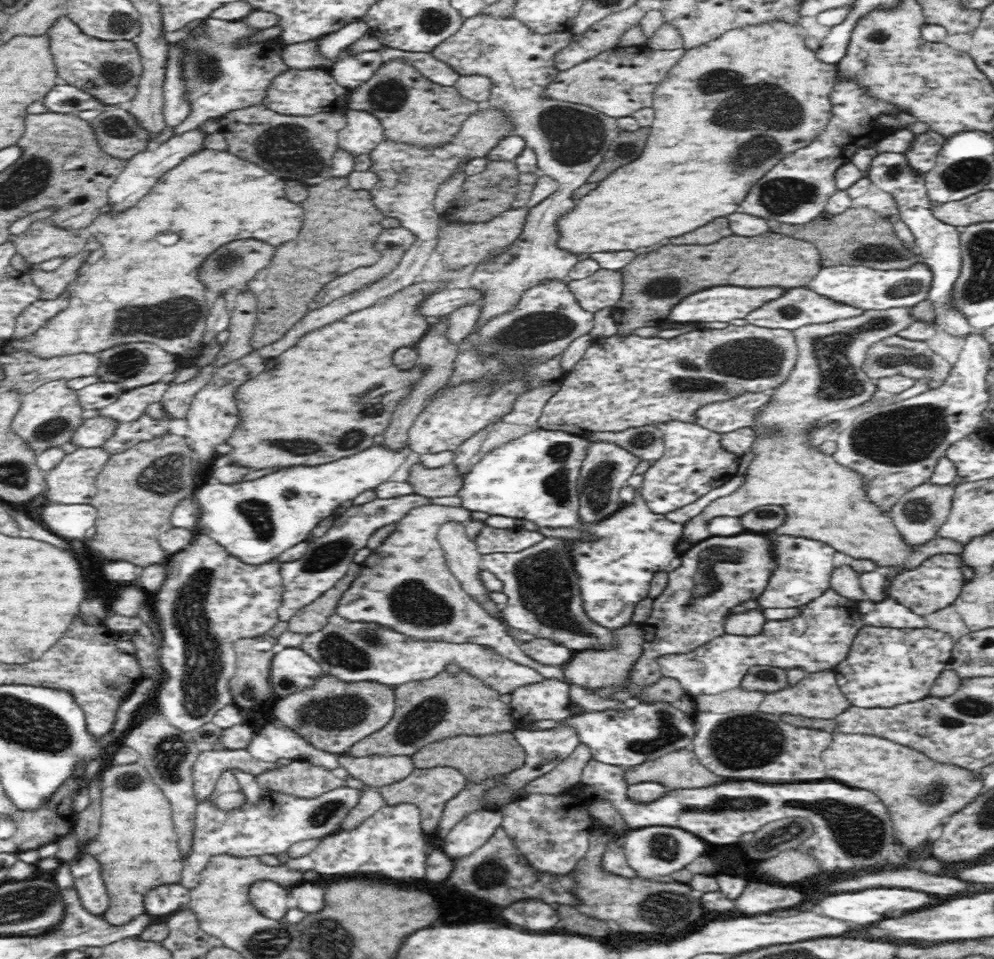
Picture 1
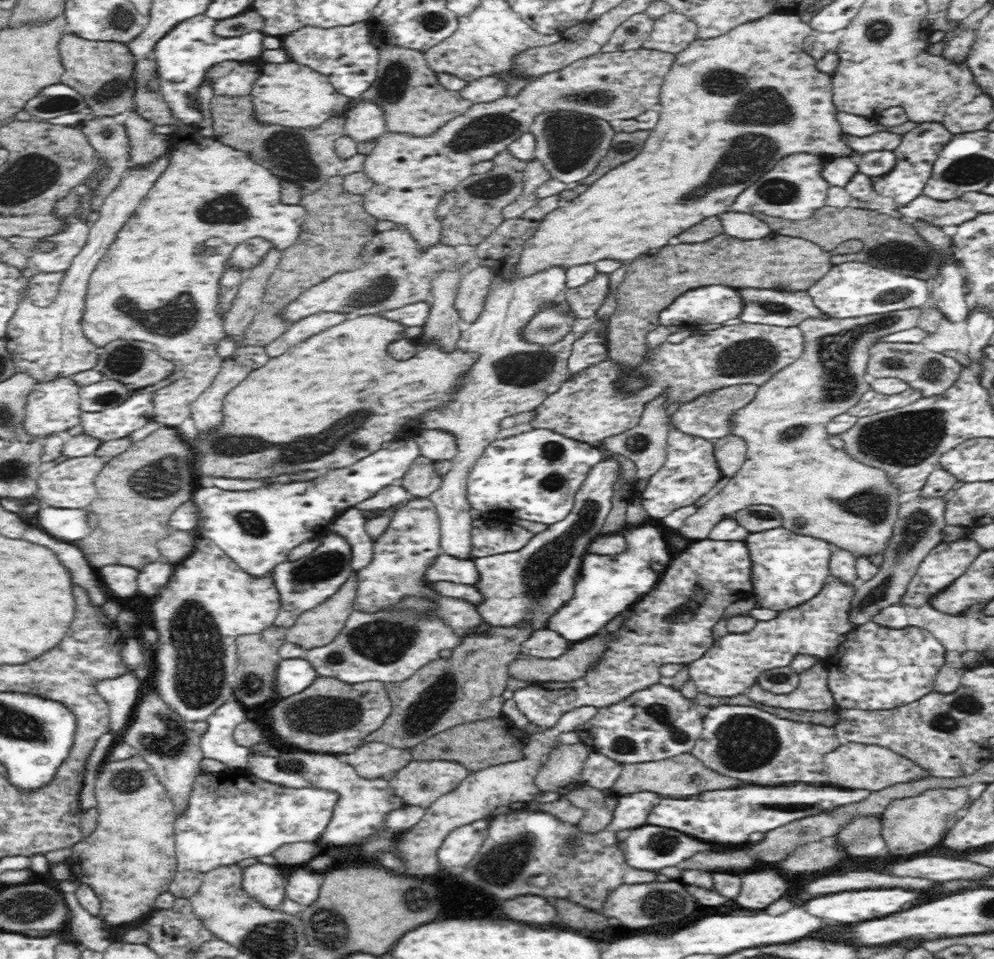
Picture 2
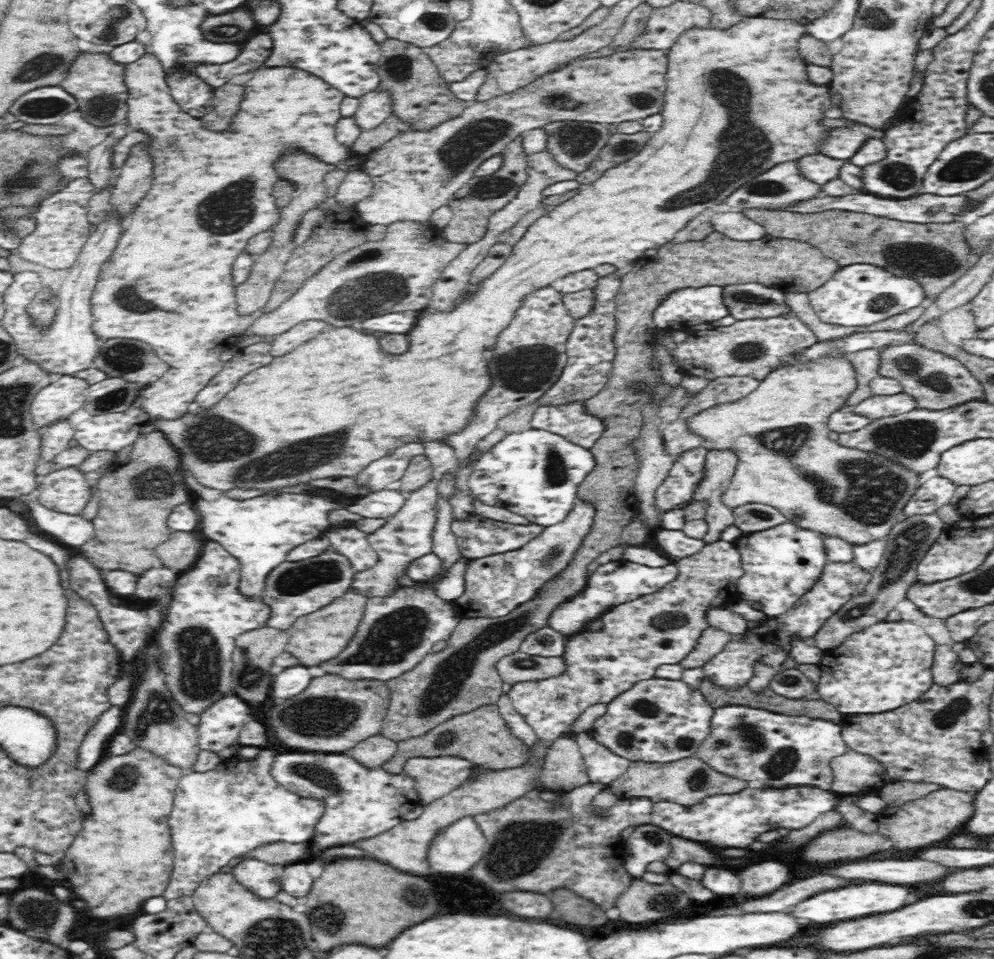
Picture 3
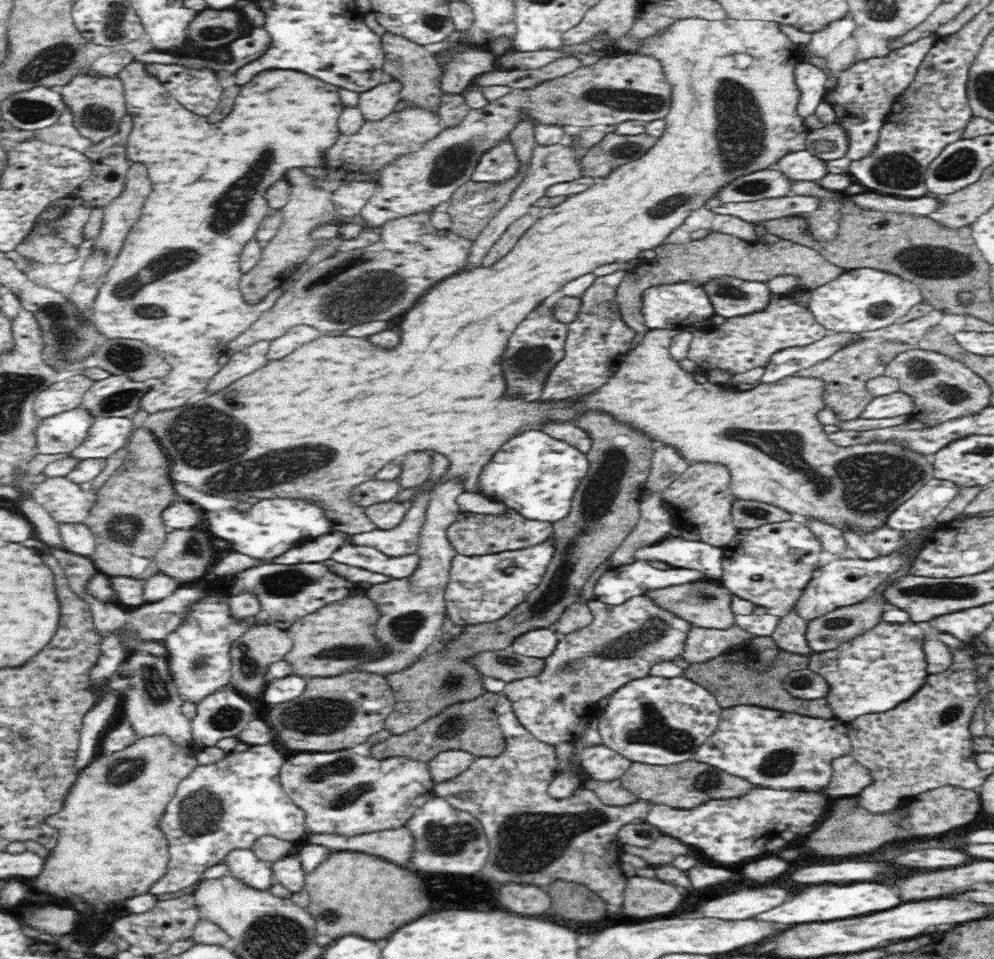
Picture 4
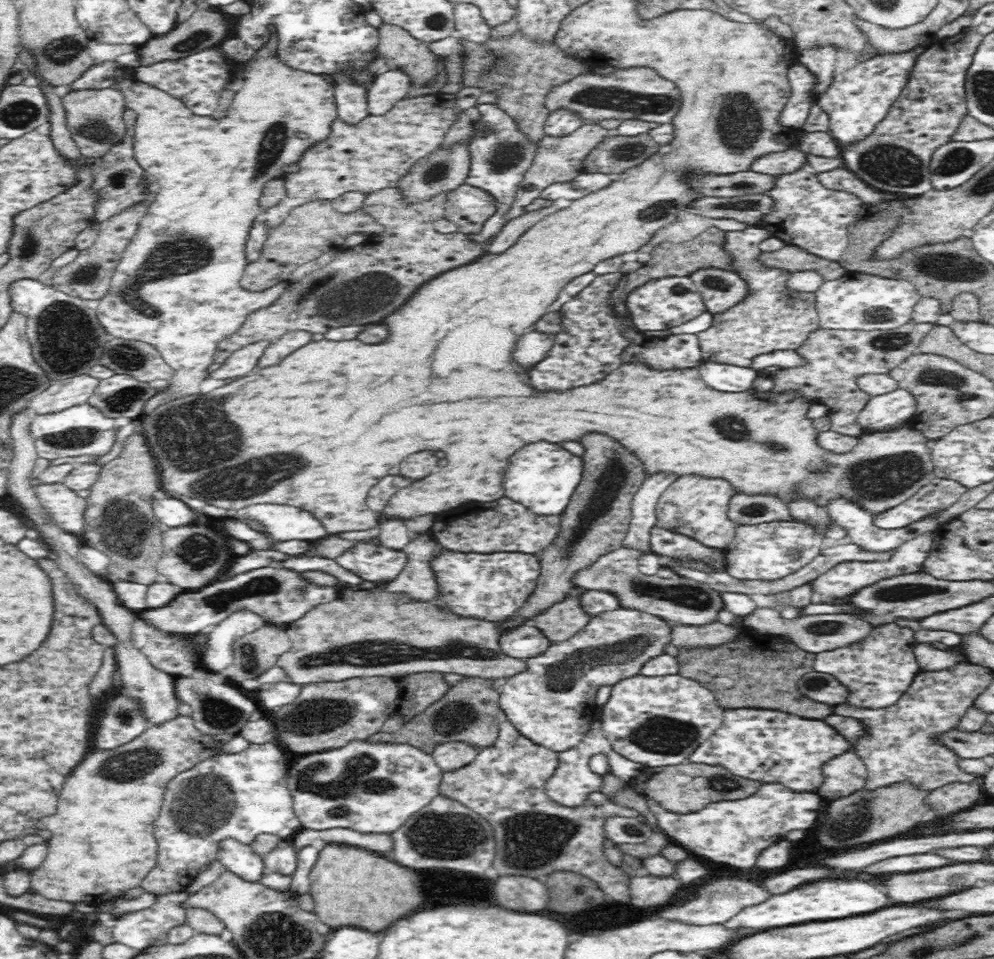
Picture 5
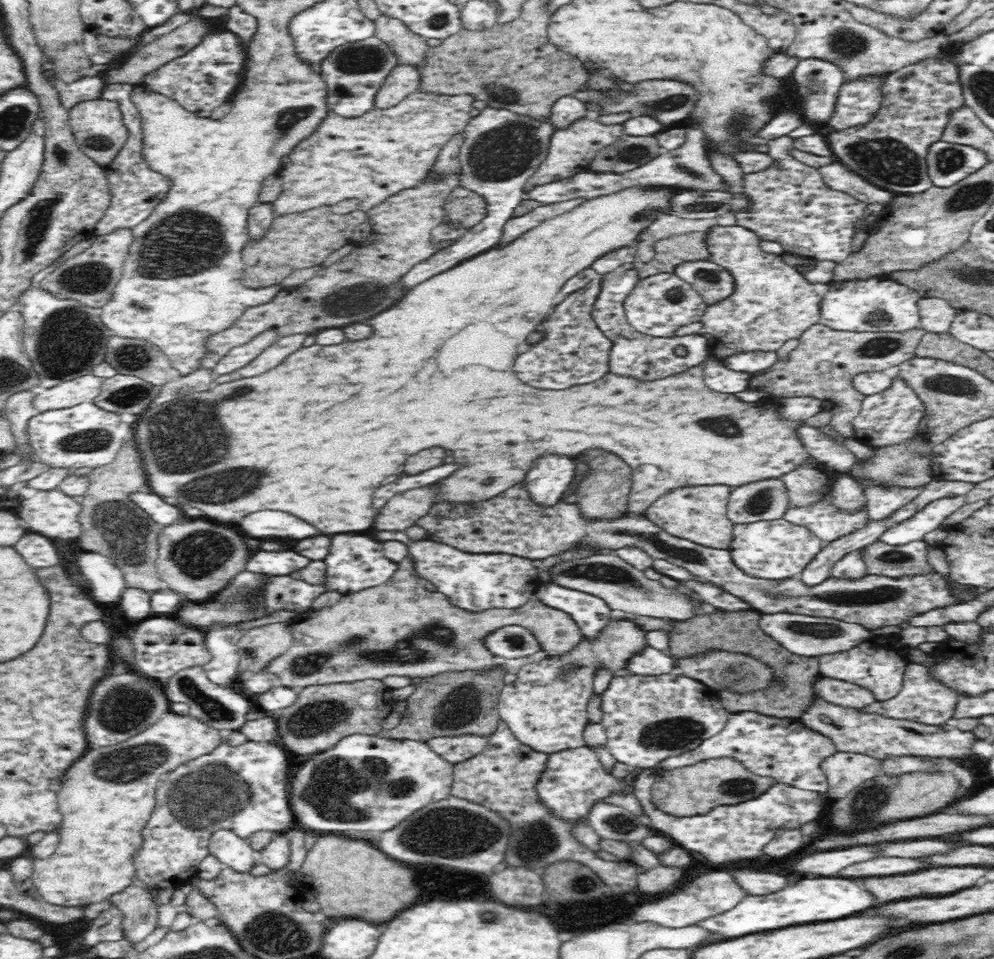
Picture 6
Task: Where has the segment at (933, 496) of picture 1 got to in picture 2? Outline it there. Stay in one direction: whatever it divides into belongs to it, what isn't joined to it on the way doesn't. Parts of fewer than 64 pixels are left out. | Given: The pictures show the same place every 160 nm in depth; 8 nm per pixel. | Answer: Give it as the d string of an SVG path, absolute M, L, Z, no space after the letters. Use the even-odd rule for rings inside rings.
M916 497L910 502L901 504L898 520L892 527L890 540L882 552L878 573L868 582L860 582L852 597L847 616L852 629L868 624L882 609L897 604L903 598L911 579L917 574L919 564L943 540L943 530L947 525L945 508L946 502L943 498L926 500Z

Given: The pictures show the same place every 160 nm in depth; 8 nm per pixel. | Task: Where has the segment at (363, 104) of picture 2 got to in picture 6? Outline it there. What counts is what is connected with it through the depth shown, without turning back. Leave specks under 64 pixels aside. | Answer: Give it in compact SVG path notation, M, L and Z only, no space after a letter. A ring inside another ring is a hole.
M398 65L384 80L378 90L374 107L386 109L397 106L408 96L420 91L421 78L419 67L416 65Z

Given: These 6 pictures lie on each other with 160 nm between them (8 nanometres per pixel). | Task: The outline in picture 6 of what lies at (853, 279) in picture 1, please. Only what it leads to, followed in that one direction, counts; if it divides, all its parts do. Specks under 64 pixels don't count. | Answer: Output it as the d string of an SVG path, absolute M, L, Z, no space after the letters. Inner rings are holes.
M896 277L831 282L830 292L821 302L819 322L850 333L907 332L920 326L920 299L919 292Z

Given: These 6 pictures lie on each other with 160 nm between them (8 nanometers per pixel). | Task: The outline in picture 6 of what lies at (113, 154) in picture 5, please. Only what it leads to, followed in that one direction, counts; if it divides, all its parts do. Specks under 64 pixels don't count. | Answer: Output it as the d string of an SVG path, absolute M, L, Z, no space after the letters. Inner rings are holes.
M108 85L100 98L102 101L116 103L116 107L121 110L123 123L127 129L128 138L120 150L116 160L105 167L108 182L110 182L110 194L112 195L110 208L104 214L100 222L95 224L95 229L90 233L91 236L102 237L112 234L116 230L129 230L146 220L152 211L164 200L168 190L172 188L170 178L152 169L144 158L144 129L142 129L142 115L137 109L136 104L132 103L134 89L132 85Z

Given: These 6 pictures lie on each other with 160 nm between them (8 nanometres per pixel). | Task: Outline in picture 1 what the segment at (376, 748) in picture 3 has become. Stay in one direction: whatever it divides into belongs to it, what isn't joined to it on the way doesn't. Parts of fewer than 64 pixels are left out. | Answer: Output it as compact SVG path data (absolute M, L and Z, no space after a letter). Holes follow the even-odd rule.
M338 754L340 771L368 786L377 788L398 782L414 770L411 756L371 754L352 757Z

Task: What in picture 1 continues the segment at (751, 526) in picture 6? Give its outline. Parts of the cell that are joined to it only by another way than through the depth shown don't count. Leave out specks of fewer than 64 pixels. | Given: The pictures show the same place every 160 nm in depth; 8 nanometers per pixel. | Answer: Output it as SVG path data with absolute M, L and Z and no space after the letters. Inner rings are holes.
M762 533L769 546L771 560L775 567L763 593L757 598L762 608L802 608L815 598L822 596L824 591L831 586L832 569L834 568L834 552L837 550L819 540L812 540L800 535Z

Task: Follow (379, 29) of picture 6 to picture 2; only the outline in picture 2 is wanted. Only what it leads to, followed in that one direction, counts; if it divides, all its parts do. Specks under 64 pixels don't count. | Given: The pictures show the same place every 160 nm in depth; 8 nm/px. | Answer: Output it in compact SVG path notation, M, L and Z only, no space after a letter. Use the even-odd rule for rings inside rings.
M393 44L382 45L376 80L360 101L373 100L384 108L387 131L431 135L449 119L464 114L471 104L443 87L436 74L428 65L424 52Z

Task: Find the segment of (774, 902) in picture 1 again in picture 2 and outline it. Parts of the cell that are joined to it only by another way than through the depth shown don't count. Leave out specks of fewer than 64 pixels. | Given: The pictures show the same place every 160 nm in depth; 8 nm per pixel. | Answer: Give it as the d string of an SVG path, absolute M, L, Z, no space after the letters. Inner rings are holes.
M758 870L742 876L742 890L736 896L736 902L744 908L766 908L780 896L788 892L788 884L782 878L780 870Z

